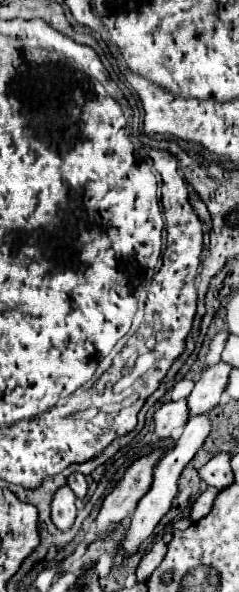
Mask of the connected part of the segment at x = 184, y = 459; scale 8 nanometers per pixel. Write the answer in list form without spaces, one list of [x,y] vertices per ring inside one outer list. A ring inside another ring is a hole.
[[[203,415],[191,417],[191,419],[187,421],[185,429],[183,429],[181,437],[175,441],[175,445],[173,445],[173,447],[161,457],[161,461],[157,463],[157,467],[155,467],[155,471],[153,471],[153,485],[151,485],[149,493],[137,503],[137,509],[135,509],[133,517],[131,517],[129,531],[127,531],[127,535],[125,535],[125,549],[127,549],[129,553],[133,553],[133,551],[139,549],[141,541],[145,541],[145,539],[153,533],[153,529],[155,529],[155,525],[159,523],[159,519],[171,509],[171,501],[173,501],[175,495],[177,495],[177,481],[179,481],[179,475],[181,475],[183,467],[193,459],[193,455],[197,453],[197,449],[203,445],[203,441],[205,441],[205,437],[209,435],[209,431],[211,431],[211,423],[209,423]]]

